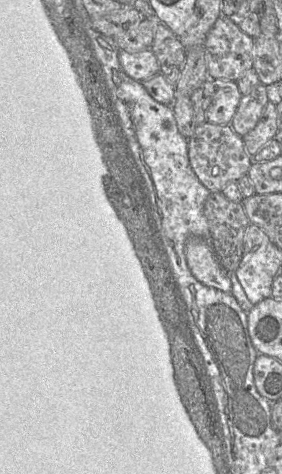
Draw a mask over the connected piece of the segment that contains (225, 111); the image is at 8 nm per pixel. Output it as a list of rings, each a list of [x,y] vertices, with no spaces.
[[[209,79],[203,85],[203,107],[207,121],[230,125],[241,97],[235,81]]]

